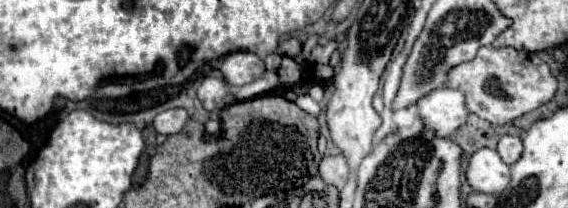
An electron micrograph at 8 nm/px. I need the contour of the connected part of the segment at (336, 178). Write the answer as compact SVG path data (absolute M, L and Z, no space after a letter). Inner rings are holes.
M325 156L319 164L319 174L327 184L343 188L349 180L349 164L345 164L345 156Z

